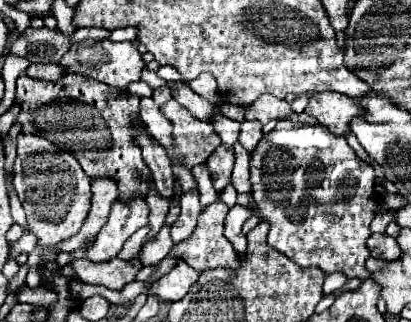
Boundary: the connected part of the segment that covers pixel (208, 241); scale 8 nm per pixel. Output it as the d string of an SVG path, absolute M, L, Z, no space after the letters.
M218 198L214 204L208 204L202 214L198 216L198 226L192 232L190 238L174 244L170 250L170 256L180 256L184 262L188 262L194 270L208 270L208 268L238 268L236 252L232 244L224 238L224 216L228 214L228 206Z

